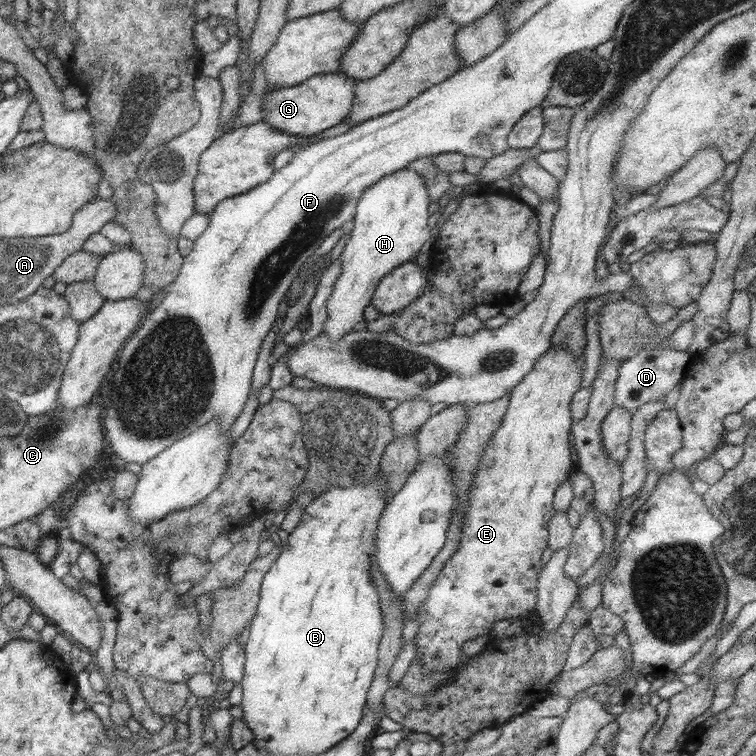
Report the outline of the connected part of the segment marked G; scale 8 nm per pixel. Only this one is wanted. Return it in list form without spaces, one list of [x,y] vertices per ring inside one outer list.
[[[339,72],[315,74],[306,81],[295,86],[279,88],[265,95],[265,103],[260,106],[262,111],[262,121],[267,125],[273,126],[277,130],[281,130],[287,134],[297,135],[299,137],[310,137],[317,132],[321,132],[330,126],[335,126],[345,120],[347,113],[351,112],[351,103],[355,100],[355,83],[357,80],[347,78]]]

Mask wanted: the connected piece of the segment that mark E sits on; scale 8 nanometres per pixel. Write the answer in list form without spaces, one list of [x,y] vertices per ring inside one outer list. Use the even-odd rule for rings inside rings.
[[[553,346],[553,348],[547,349],[531,367],[531,370],[519,381],[509,392],[509,402],[507,404],[507,410],[501,421],[499,421],[499,427],[495,429],[495,433],[491,435],[491,439],[485,445],[483,449],[483,455],[479,460],[478,466],[475,470],[475,479],[471,481],[469,485],[469,493],[467,493],[467,499],[465,499],[465,507],[463,507],[463,513],[461,513],[461,522],[463,522],[463,529],[461,529],[461,537],[459,537],[459,545],[457,550],[453,553],[453,557],[447,559],[443,563],[443,568],[439,571],[439,575],[435,577],[435,582],[431,583],[431,589],[427,589],[427,595],[423,599],[423,603],[419,603],[419,608],[415,611],[415,622],[419,624],[416,628],[415,635],[412,640],[415,640],[415,657],[413,661],[415,665],[418,664],[421,667],[421,671],[425,675],[432,674],[434,672],[442,672],[452,670],[459,665],[462,661],[465,661],[465,656],[461,653],[461,646],[465,640],[471,640],[475,636],[487,635],[488,631],[492,628],[492,623],[496,620],[503,620],[507,618],[515,618],[516,616],[527,616],[533,613],[536,603],[536,580],[541,570],[541,552],[547,547],[547,541],[549,538],[548,522],[553,516],[554,508],[552,504],[553,494],[555,488],[559,486],[559,482],[563,482],[565,478],[574,471],[575,467],[571,463],[571,450],[569,450],[569,433],[573,418],[571,418],[571,410],[569,410],[569,403],[573,393],[579,390],[579,383],[581,383],[581,371],[583,371],[583,353],[579,358],[573,358],[567,348],[563,346]]]

